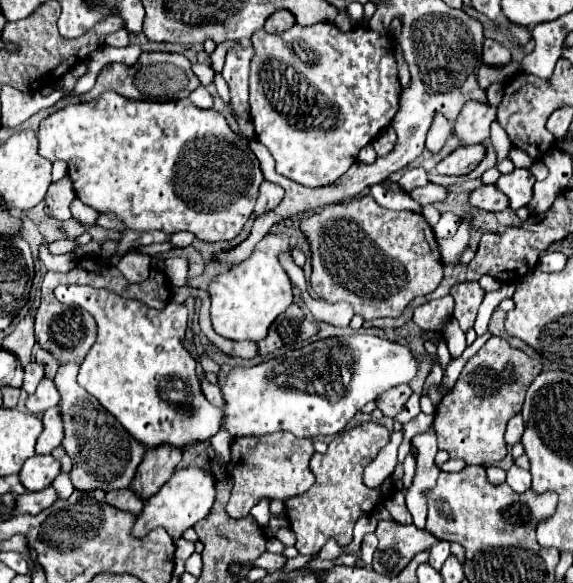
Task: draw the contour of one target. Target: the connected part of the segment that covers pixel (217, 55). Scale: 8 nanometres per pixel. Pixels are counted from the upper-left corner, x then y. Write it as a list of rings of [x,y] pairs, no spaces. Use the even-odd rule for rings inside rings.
[[[222,42],[222,44],[218,44],[216,46],[216,50],[212,52],[212,68],[214,68],[214,72],[220,72],[222,70],[222,66],[224,66],[224,58],[226,58],[226,52],[230,50],[230,48],[234,48],[234,46],[238,46],[238,42]]]

